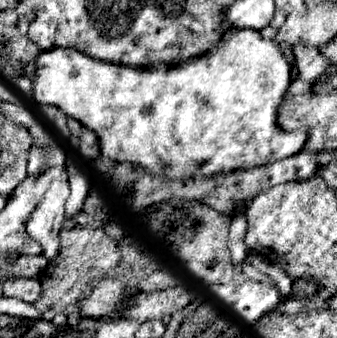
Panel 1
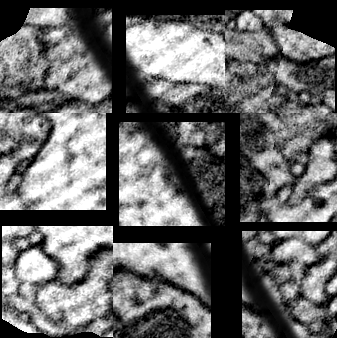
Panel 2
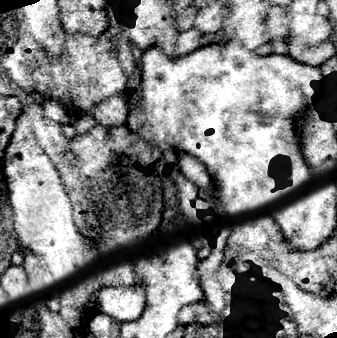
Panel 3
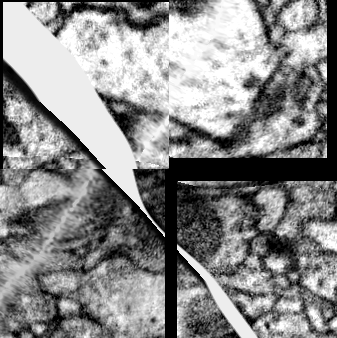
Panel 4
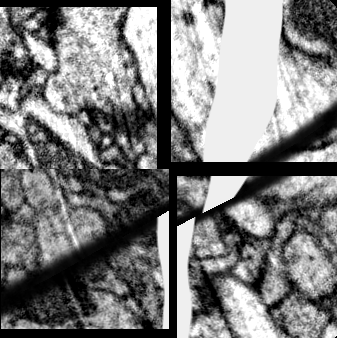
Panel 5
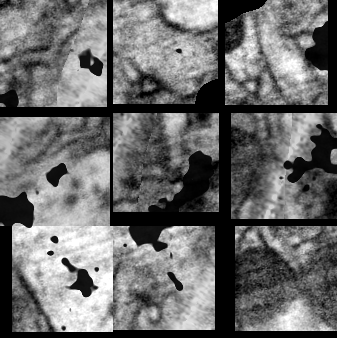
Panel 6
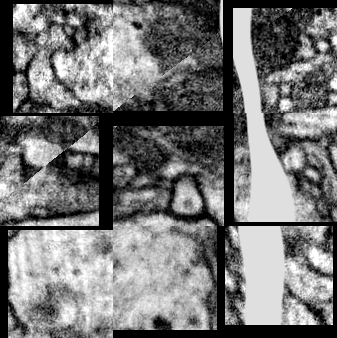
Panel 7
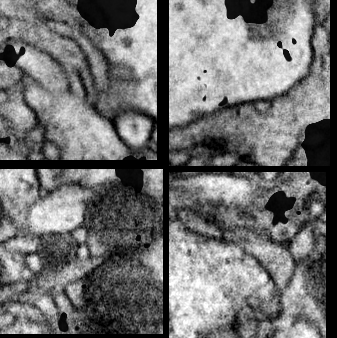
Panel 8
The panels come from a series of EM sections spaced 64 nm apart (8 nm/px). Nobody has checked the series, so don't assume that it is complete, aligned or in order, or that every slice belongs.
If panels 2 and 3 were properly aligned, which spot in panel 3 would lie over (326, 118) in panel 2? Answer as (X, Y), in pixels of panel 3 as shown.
(85, 303)

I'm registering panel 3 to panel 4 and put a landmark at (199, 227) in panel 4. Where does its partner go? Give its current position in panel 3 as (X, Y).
(124, 172)

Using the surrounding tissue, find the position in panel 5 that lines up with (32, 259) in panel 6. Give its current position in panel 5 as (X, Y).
(192, 118)

